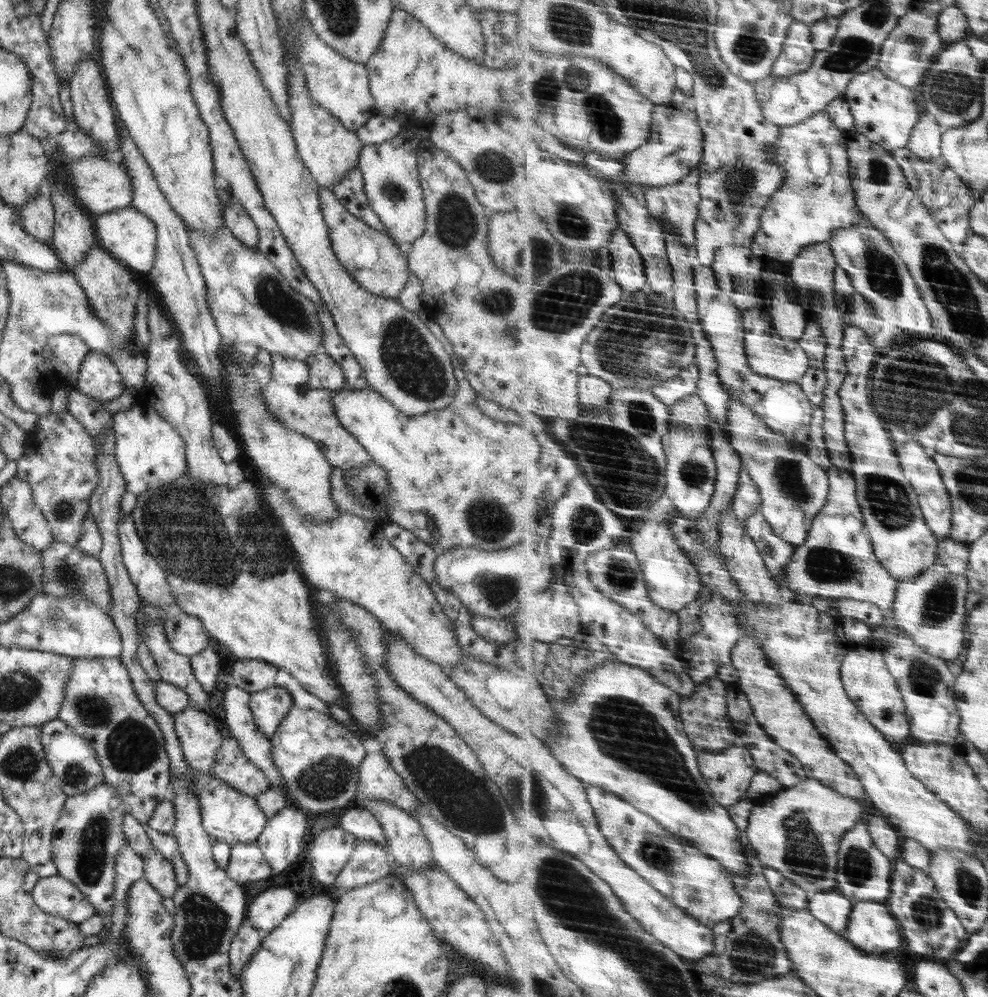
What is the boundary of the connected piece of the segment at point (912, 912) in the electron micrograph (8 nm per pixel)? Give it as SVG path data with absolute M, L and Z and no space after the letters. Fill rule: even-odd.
M900 860L900 864L895 866L894 882L896 884L892 884L894 892L890 898L890 908L892 912L896 912L896 918L902 925L908 946L914 952L926 956L936 958L958 956L964 942L970 938L970 933L964 927L960 916L939 893L936 880L928 874L928 871L924 872Z

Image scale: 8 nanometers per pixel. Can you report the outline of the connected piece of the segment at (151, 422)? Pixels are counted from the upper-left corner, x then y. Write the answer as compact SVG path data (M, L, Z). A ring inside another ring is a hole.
M135 403L132 408L118 412L113 416L112 430L115 434L115 459L117 460L119 471L126 481L126 491L130 492L130 494L140 496L147 490L156 490L165 484L179 480L188 471L184 441L182 441L178 432L170 426L170 423L156 413L154 406L148 405L148 407L144 408L144 406Z

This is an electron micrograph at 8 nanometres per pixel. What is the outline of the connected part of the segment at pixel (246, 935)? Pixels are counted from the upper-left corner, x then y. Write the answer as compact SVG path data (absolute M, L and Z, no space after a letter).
M244 920L238 932L232 939L229 948L230 972L239 976L244 965L252 958L252 955L261 947L264 934L254 929L248 920Z

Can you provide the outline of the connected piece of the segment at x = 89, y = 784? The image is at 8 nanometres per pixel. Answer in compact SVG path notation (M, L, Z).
M47 720L41 725L39 734L47 763L53 770L54 776L59 779L59 787L67 794L74 796L92 790L103 782L103 770L99 763L96 751L89 740L76 734L63 720Z

